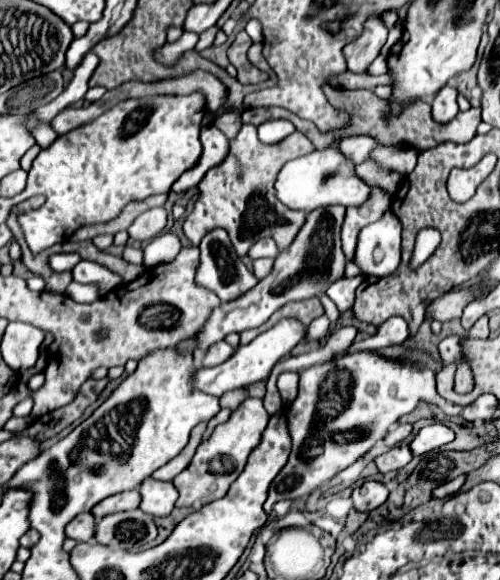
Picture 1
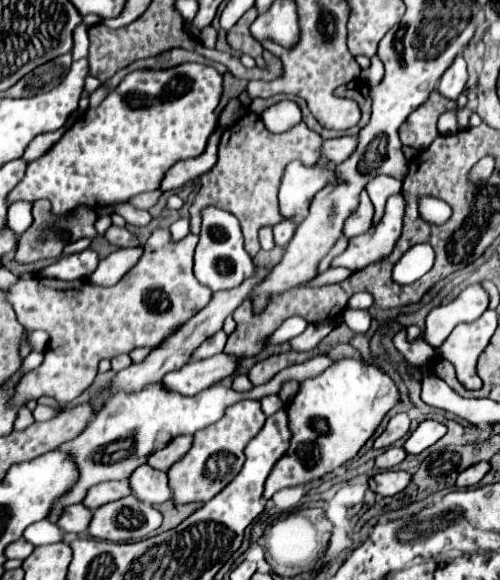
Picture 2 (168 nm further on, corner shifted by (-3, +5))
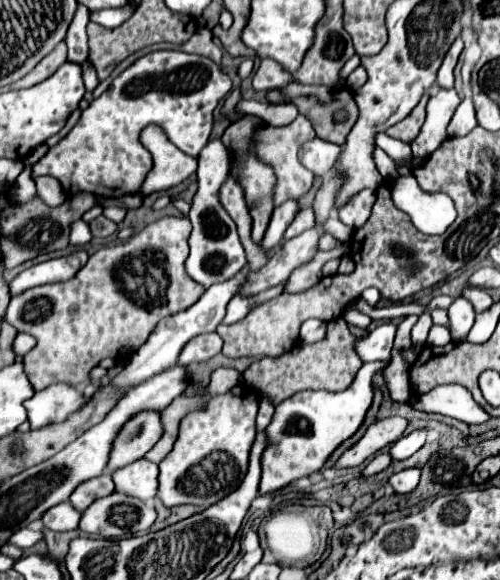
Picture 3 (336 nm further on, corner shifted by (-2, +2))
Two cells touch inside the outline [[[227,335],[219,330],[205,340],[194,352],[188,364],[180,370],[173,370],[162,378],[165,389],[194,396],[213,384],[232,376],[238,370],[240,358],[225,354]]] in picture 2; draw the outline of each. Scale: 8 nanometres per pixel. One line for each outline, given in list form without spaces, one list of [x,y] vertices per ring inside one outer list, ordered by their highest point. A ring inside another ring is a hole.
[[[219,330],[211,338],[205,340],[194,352],[192,359],[205,360],[206,358],[216,357],[216,354],[224,352],[227,343],[227,335],[224,330]]]
[[[216,354],[216,357],[205,360],[191,359],[180,370],[173,370],[162,378],[165,389],[194,396],[213,384],[232,376],[238,370],[240,358],[232,354]]]

